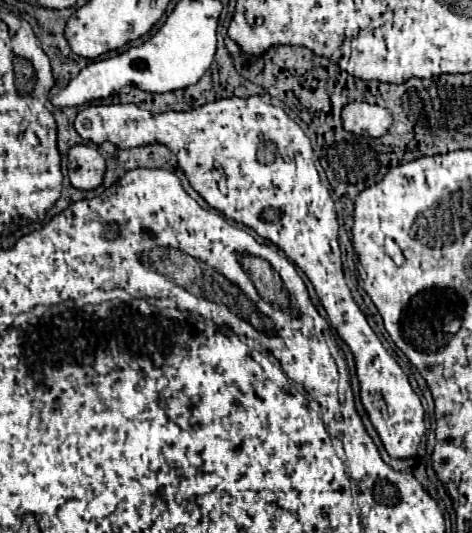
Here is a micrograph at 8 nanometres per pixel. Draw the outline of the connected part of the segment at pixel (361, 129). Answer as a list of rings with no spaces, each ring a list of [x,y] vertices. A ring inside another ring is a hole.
[[[352,102],[342,108],[342,126],[352,134],[366,134],[372,138],[380,138],[388,132],[390,124],[392,116],[386,108],[368,102]]]

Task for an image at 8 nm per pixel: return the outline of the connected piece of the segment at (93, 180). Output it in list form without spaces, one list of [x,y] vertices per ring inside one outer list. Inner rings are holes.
[[[74,146],[68,152],[68,178],[78,190],[94,190],[102,184],[106,174],[104,156],[92,146]]]

